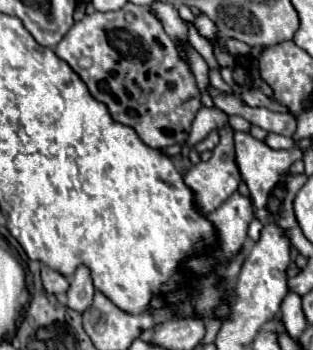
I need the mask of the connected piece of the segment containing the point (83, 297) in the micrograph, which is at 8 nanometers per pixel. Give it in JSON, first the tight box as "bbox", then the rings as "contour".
{"bbox":[67,265,93,313],"contour":[[[79,265],[77,271],[69,277],[69,291],[67,291],[67,307],[83,313],[87,307],[91,307],[93,303],[93,279],[91,279],[91,271],[85,265]]]}

